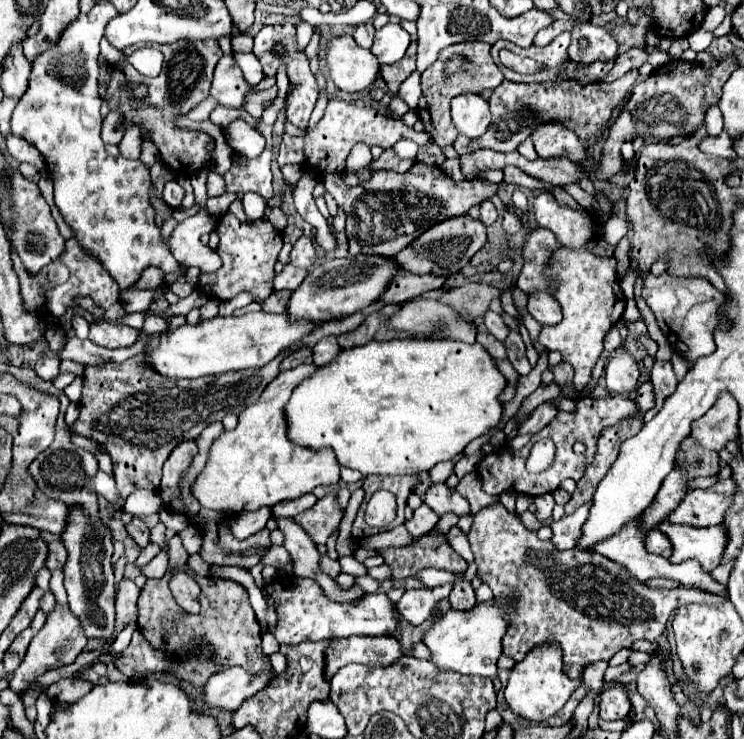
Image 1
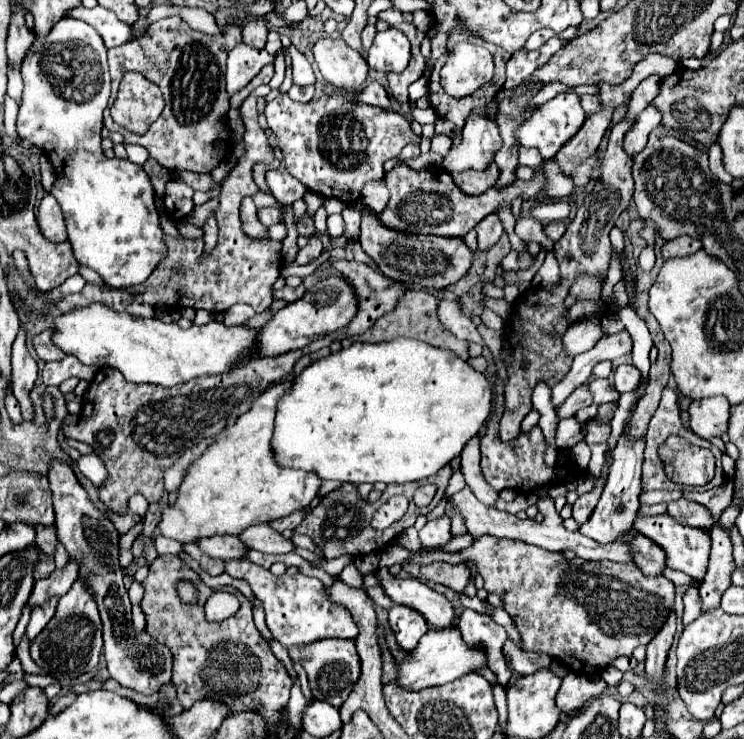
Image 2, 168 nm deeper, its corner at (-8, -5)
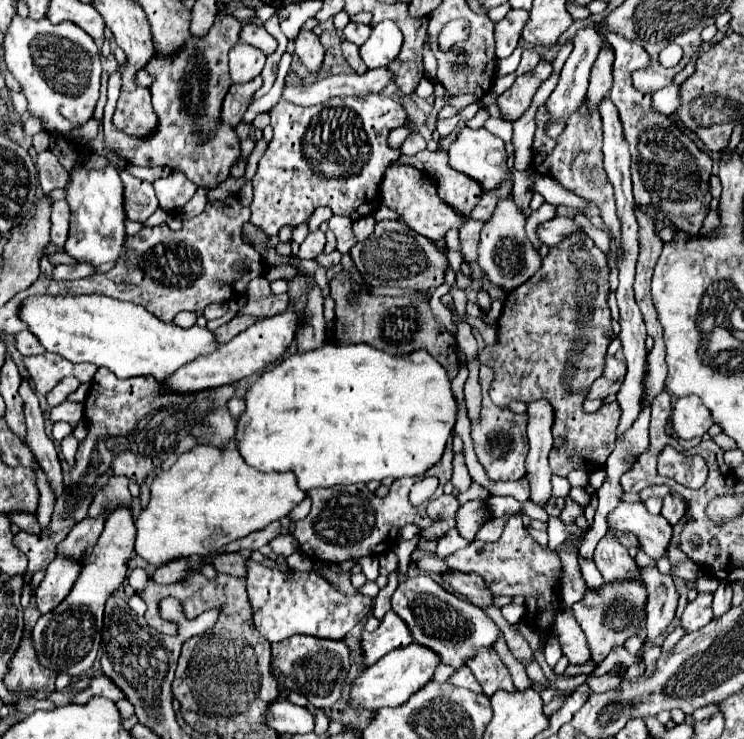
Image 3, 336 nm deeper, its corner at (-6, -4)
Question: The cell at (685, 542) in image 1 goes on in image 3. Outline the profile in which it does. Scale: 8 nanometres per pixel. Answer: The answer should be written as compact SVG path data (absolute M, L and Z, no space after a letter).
M620 502L610 514L608 514L608 526L614 526L622 532L632 532L642 542L642 550L654 558L660 560L668 554L668 544L672 538L672 524L662 516L652 516L644 508L644 504L628 504Z

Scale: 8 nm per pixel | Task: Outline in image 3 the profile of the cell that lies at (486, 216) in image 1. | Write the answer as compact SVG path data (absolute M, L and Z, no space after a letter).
M468 220L466 226L460 230L460 242L462 242L462 254L466 260L474 266L474 280L482 276L482 270L478 268L478 244L480 244L480 230L484 228L484 220Z

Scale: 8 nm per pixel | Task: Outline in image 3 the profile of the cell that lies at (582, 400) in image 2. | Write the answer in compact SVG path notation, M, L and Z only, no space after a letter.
M600 376L600 378L598 378L598 380L594 380L594 384L590 386L590 390L588 390L586 398L588 398L588 400L596 400L596 398L604 400L606 396L616 394L618 390L620 390L620 382L610 382L608 378Z

